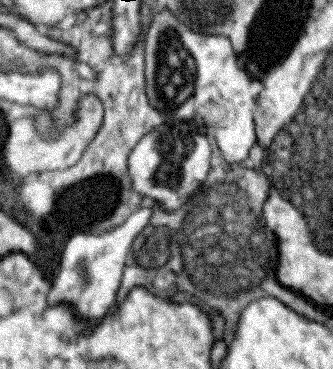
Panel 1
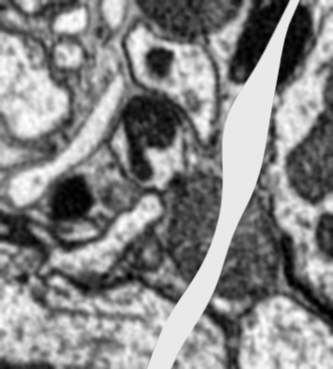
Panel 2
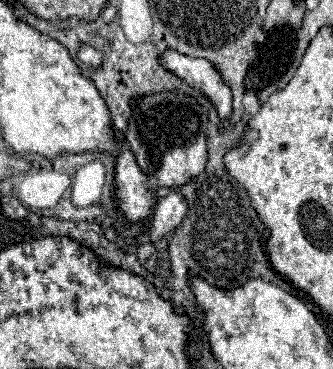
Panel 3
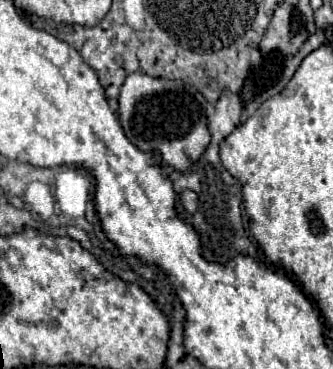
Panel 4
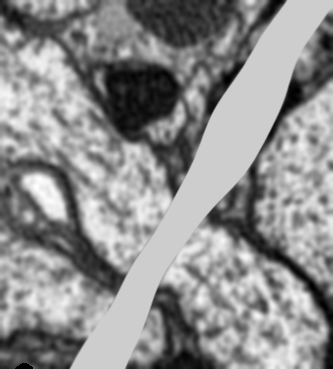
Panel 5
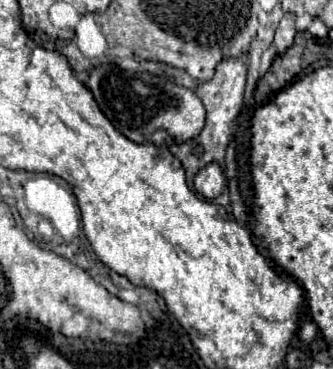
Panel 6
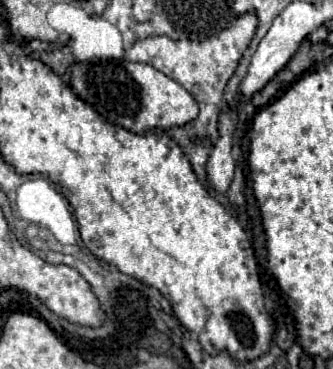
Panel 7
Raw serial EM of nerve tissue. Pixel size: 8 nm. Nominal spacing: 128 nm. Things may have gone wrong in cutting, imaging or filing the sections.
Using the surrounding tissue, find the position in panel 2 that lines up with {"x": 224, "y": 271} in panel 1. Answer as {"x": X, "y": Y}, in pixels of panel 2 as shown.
{"x": 236, "y": 276}

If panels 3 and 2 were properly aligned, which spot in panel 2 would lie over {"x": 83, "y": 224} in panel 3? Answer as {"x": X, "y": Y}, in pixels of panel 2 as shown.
{"x": 65, "y": 219}

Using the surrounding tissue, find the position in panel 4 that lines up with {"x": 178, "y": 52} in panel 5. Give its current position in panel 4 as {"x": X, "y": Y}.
{"x": 198, "y": 61}

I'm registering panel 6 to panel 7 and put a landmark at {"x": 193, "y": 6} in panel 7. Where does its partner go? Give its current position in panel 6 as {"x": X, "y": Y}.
{"x": 203, "y": 6}

